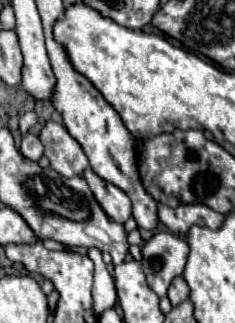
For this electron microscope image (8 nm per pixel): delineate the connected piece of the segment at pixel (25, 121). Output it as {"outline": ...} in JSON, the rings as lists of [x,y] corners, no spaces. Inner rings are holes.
{"outline":[[[34,111],[27,112],[19,119],[19,131],[24,136],[37,122],[36,113]]]}

